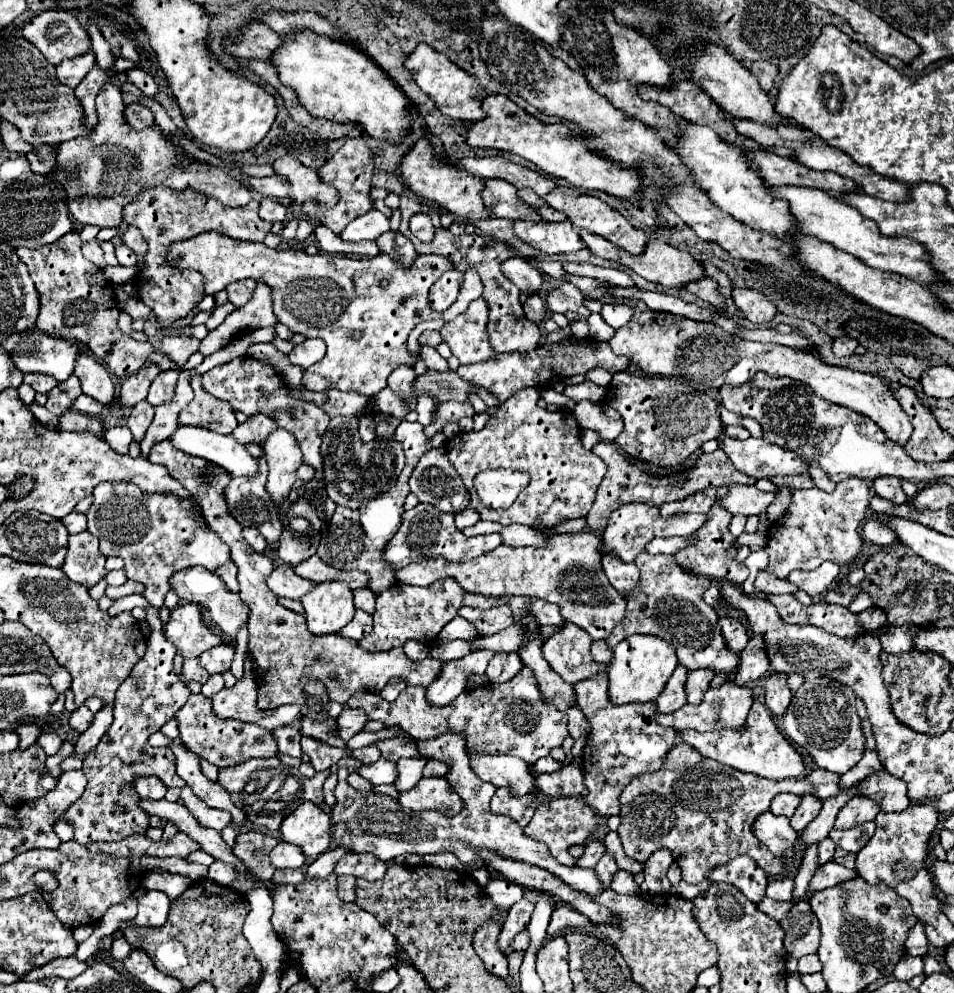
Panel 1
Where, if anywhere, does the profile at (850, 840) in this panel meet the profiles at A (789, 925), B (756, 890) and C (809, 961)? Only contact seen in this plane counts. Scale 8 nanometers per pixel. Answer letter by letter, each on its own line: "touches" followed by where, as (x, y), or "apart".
A: apart
B: apart
C: apart

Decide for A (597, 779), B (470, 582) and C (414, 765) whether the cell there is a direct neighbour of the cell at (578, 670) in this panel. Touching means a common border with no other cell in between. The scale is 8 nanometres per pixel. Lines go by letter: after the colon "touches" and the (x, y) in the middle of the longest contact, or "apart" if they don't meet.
A: touches (589, 677)
B: touches (581, 628)
C: apart

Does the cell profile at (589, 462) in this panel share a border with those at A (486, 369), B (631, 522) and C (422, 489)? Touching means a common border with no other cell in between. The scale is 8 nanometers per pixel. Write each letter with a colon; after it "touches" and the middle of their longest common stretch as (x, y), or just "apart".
A: touches (519, 390)
B: apart
C: touches (458, 474)

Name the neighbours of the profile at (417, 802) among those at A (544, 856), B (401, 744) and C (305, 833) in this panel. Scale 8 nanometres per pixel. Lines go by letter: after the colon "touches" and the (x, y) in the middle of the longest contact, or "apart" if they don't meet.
A: touches (436, 810)
B: apart
C: apart

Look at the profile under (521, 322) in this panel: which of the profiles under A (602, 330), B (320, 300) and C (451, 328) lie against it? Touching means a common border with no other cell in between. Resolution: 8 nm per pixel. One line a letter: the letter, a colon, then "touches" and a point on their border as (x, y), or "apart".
A: apart
B: touches (438, 254)
C: touches (486, 325)

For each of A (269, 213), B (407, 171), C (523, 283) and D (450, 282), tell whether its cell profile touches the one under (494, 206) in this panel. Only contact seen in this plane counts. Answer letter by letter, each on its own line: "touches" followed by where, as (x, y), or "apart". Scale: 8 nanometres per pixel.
A: apart
B: touches (482, 200)
C: apart
D: apart

